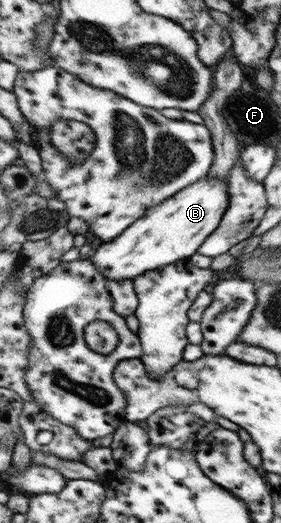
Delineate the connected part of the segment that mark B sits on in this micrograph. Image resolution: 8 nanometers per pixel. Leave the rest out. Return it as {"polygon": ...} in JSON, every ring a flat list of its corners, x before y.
{"polygon":[[205,176,197,182,178,190,173,196,149,209,141,218,137,219,111,242,103,242,101,246,91,252,90,258,95,266,104,274,107,282,133,280,150,270,157,270,173,264,178,260,189,258,205,242,205,239,220,225,221,219,229,206,228,181]]}

